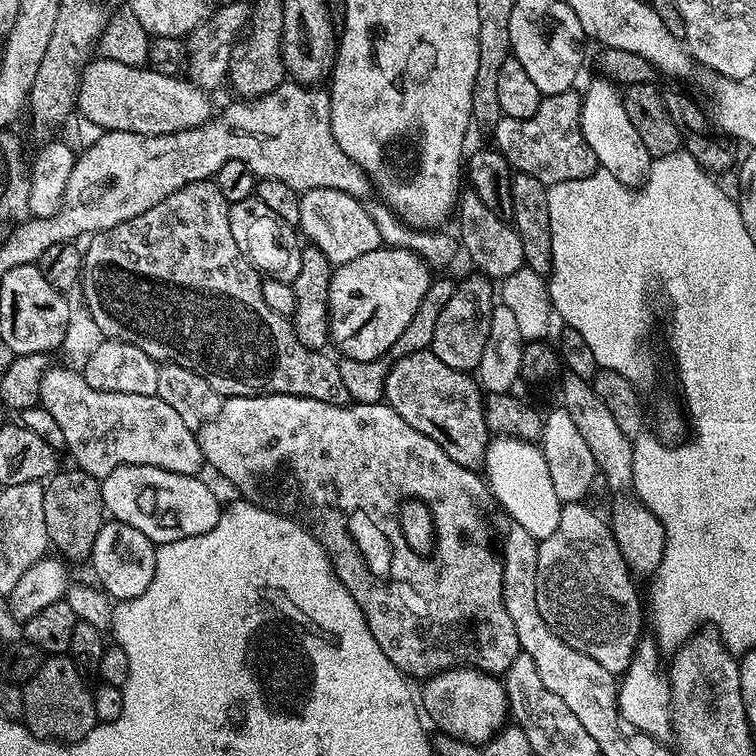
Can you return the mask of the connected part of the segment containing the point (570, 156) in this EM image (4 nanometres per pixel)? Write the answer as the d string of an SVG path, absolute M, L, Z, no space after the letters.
M569 90L543 97L538 110L530 114L530 118L523 120L504 116L494 126L495 147L515 171L530 174L543 184L551 186L586 178L590 173L597 171L598 165L595 154L580 133L581 103L581 93Z

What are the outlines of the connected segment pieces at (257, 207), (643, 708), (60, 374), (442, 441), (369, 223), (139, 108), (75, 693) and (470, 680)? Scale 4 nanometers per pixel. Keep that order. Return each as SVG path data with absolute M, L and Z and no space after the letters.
M255 195L242 202L230 205L230 234L234 234L234 242L238 242L238 250L257 268L265 277L281 280L292 284L298 274L304 269L304 254L302 240L297 229L291 224L282 222L278 214L256 199Z
M644 638L637 644L630 666L619 677L616 707L620 709L620 719L627 727L645 732L661 742L672 736L672 687L668 681L665 657L655 639Z
M52 366L40 383L40 404L58 421L66 452L86 474L103 478L118 466L158 466L187 476L205 471L199 435L160 396L94 390L77 369Z
M431 350L412 352L401 360L392 360L392 368L384 383L384 400L396 411L398 418L410 422L410 426L426 434L426 438L434 438L434 442L438 442L438 446L442 446L442 450L446 450L446 454L450 454L450 458L458 462L458 466L476 470L485 463L490 441L486 396L479 383L469 373L454 370L454 366L446 366L446 362L442 362L442 358L435 356Z
M319 188L300 193L299 231L303 239L311 247L322 250L334 266L354 262L354 258L362 258L362 254L370 254L370 250L381 247L380 228L375 218L360 204L363 203L357 197L342 190Z
M96 58L85 64L80 74L76 108L83 119L94 122L106 132L157 136L202 127L214 115L214 107L208 100L211 100L209 93L187 78L158 74L147 66L134 68Z
M49 655L38 672L23 685L23 723L39 740L72 744L75 740L86 738L86 734L90 734L90 730L97 727L98 721L94 714L94 702L89 685L84 684L87 684L85 677L81 676L71 656Z
M447 668L445 672L428 677L423 681L422 688L423 711L429 721L432 719L440 727L437 729L443 735L471 744L485 744L491 736L505 727L509 719L508 695L503 679L491 672L483 672L477 668Z

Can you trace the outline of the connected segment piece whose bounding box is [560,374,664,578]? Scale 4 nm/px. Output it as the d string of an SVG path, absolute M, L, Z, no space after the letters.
M568 374L563 377L564 385L560 392L564 395L562 406L574 418L574 426L582 433L586 446L590 446L590 454L594 454L594 462L602 480L616 497L612 500L612 516L610 527L618 542L618 550L628 564L633 577L651 577L658 570L664 553L664 527L658 517L632 493L634 482L633 441L617 426L602 398L592 389L591 383L577 376Z

